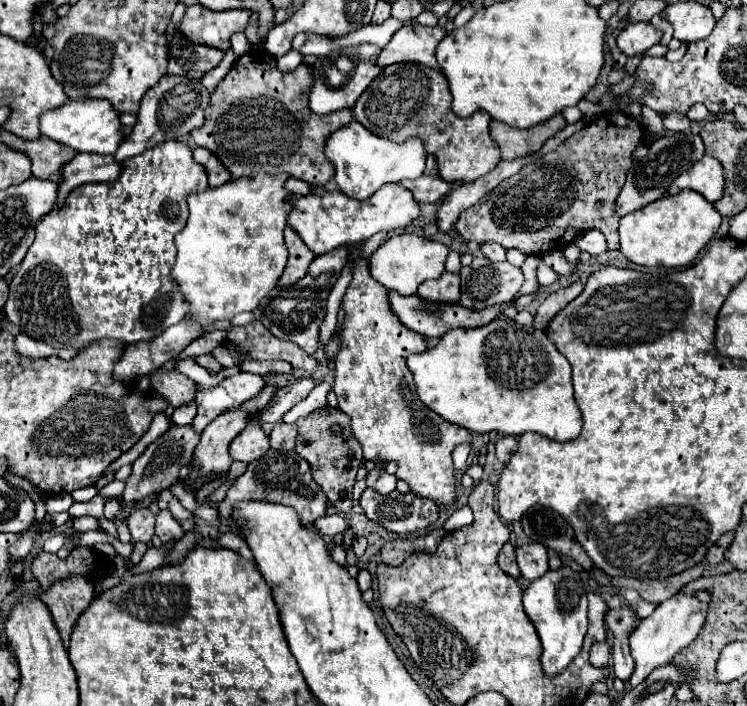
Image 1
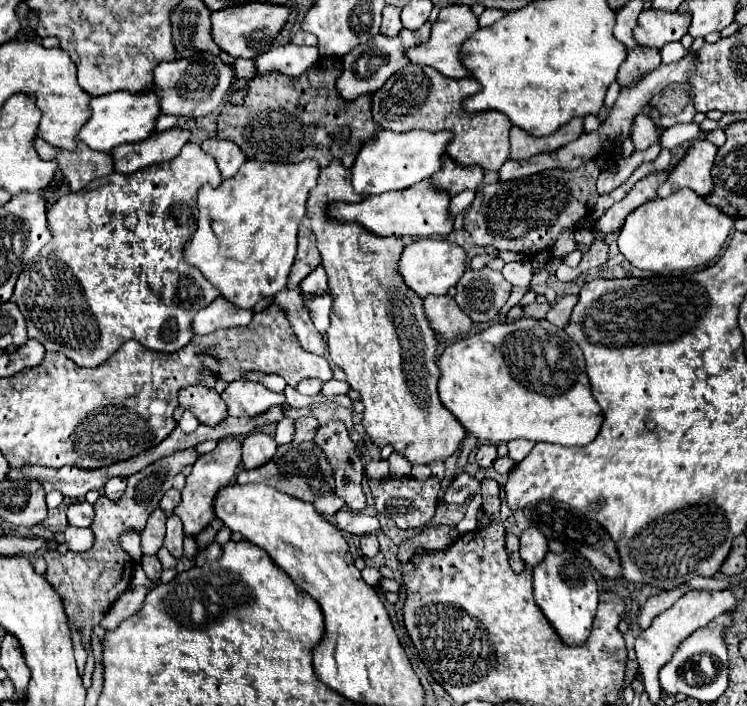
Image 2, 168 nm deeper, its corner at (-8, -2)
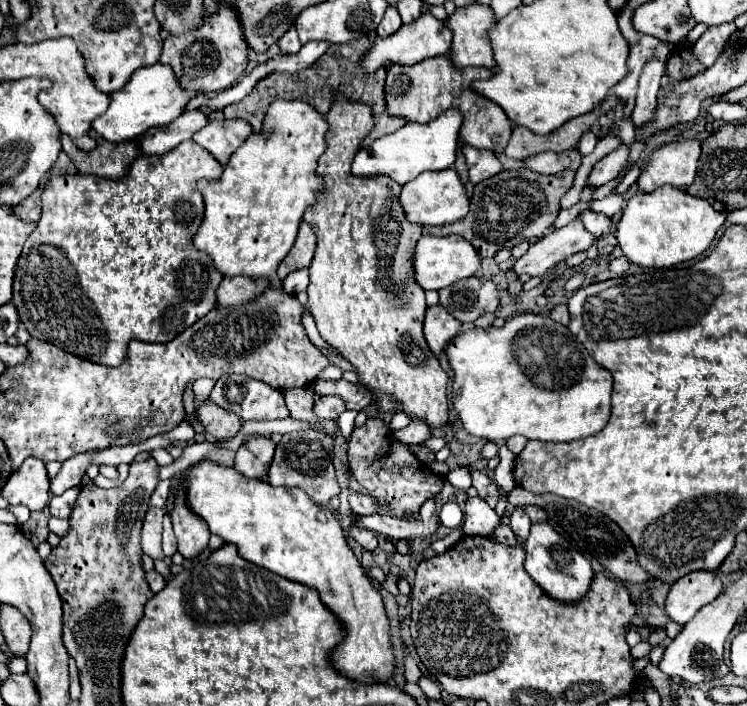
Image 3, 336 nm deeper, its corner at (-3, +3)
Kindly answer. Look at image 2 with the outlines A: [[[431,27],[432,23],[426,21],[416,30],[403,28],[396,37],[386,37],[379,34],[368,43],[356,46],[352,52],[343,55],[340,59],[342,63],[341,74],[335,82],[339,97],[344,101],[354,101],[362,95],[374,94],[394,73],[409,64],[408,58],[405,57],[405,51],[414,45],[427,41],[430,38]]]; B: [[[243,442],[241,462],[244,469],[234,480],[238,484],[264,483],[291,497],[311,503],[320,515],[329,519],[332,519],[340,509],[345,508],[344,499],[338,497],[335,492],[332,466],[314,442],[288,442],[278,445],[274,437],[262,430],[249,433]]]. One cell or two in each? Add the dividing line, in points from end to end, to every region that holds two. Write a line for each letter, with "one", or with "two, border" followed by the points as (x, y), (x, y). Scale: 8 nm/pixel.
A: one
B: two, border (278, 445), (275, 452), (264, 464), (244, 469)

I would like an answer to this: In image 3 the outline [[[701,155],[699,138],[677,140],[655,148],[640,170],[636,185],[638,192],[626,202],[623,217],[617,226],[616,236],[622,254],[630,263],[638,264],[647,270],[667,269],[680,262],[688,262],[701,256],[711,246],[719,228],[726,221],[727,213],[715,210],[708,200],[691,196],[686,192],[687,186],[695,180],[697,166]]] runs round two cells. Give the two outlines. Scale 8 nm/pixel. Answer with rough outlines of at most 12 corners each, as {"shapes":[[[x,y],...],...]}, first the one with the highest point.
{"shapes":[[[699,138],[655,148],[638,190],[686,189],[695,180]],[[686,189],[638,191],[616,236],[630,263],[701,256],[727,213]]]}

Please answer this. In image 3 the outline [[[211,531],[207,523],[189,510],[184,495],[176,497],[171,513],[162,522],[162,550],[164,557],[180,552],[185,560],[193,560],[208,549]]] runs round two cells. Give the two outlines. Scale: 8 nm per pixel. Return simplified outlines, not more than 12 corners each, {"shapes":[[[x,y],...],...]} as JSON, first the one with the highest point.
{"shapes":[[[182,493],[170,517],[178,552],[193,560],[208,549],[211,531]],[[170,513],[162,522],[162,550],[164,557],[178,551]]]}

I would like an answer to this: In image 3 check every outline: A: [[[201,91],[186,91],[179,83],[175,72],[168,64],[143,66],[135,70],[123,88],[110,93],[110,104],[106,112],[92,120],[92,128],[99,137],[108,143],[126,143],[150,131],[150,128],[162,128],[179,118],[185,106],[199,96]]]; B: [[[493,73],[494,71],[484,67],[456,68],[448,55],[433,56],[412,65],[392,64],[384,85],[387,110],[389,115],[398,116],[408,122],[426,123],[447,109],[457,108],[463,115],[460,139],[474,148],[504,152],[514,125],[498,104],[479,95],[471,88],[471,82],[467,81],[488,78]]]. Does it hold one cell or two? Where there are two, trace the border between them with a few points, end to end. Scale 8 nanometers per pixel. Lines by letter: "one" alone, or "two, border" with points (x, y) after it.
A: one
B: one

